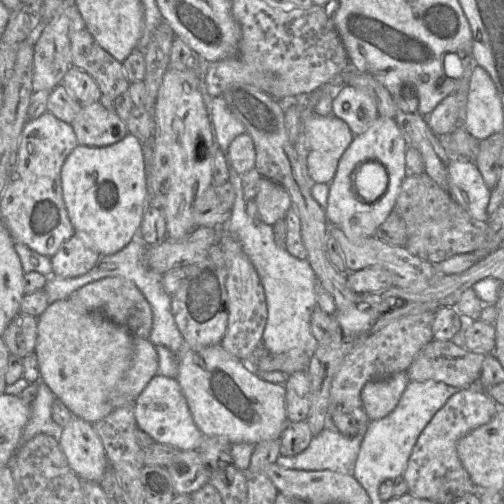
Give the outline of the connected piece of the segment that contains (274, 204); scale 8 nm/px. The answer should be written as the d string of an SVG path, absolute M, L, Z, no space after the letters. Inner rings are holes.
M263 176L255 202L259 210L259 219L269 225L285 218L293 206L289 192L281 184Z

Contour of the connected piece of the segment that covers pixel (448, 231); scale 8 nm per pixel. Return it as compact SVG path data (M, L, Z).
M425 172L404 178L394 211L406 225L405 248L414 256L434 265L454 255L472 253L483 247L489 231L486 221L476 220Z

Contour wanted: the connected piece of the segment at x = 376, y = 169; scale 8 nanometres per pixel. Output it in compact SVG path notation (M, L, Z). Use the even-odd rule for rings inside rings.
M365 161L355 171L354 180L360 198L373 203L383 196L388 185L388 174L378 161Z

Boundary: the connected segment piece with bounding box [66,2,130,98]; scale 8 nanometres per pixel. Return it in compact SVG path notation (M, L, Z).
M76 3L67 5L72 66L87 72L98 84L102 94L116 98L128 92L128 80L122 62L104 50L88 31Z

